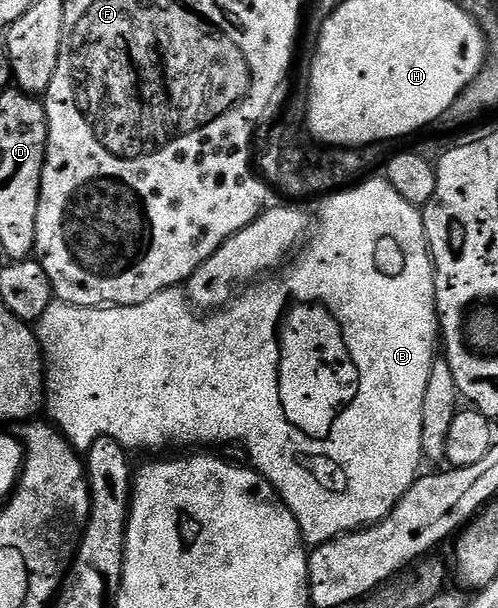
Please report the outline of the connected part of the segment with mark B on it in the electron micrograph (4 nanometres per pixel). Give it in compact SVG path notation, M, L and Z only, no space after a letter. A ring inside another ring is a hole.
M384 178L368 180L369 179L366 179L364 182L358 183L356 186L338 190L320 201L321 225L318 226L317 233L315 233L316 228L312 233L312 236L314 235L313 241L311 241L311 236L308 243L304 245L303 251L300 253L300 256L302 255L301 261L298 262L297 268L291 269L289 276L283 277L282 280L269 278L264 282L258 283L256 285L256 288L258 287L257 297L255 297L254 300L234 299L228 306L214 311L212 314L202 315L205 316L202 320L196 316L198 313L195 311L194 305L190 304L188 295L186 295L180 287L163 290L159 294L147 298L147 302L143 302L139 306L84 308L83 306L62 304L60 302L49 304L40 320L36 321L35 331L37 333L37 340L41 344L41 355L45 365L45 399L43 404L47 412L49 408L50 417L48 416L48 419L51 421L53 427L60 430L62 434L68 438L70 446L77 449L78 453L81 454L88 452L89 447L95 442L95 438L99 438L100 436L115 438L126 450L133 454L136 454L136 452L161 452L164 448L169 447L185 448L188 444L229 444L232 440L238 440L239 443L245 444L245 452L249 455L250 460L248 460L248 463L265 477L265 481L281 495L282 502L289 507L291 514L295 514L295 518L299 522L301 537L305 539L306 545L309 546L326 544L328 540L334 540L335 537L341 536L345 532L355 532L359 528L368 528L369 525L377 524L383 518L387 518L387 514L391 510L395 510L395 506L401 501L403 494L407 494L407 490L414 484L419 473L422 471L423 394L427 394L427 378L431 378L433 361L439 352L439 325L437 323L437 299L435 298L433 257L429 255L429 243L425 237L425 227L423 226L423 218L421 217L422 209L416 204L407 202L407 198L403 198L403 194L396 192L396 190L389 185L388 180Z

